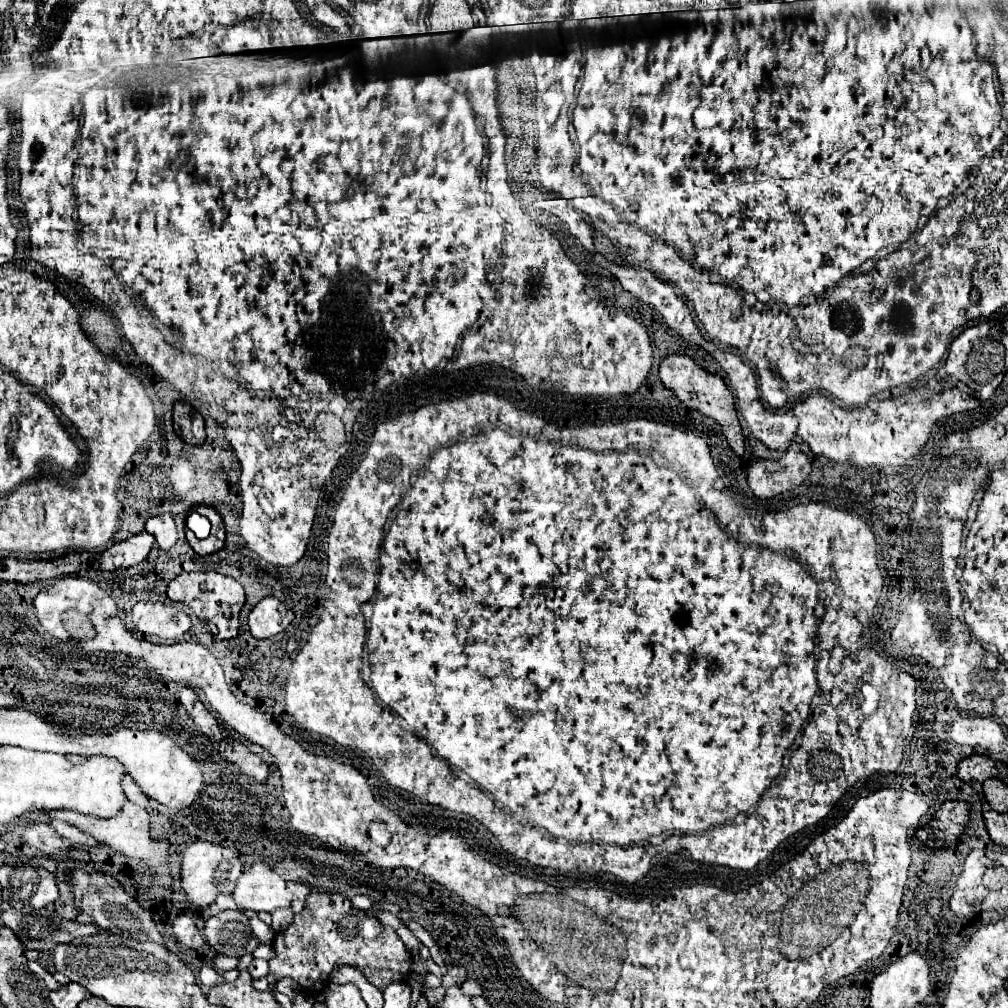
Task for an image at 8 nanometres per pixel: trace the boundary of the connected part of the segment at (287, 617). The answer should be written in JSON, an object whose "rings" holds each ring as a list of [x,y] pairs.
{"rings":[[[263,598],[249,614],[249,632],[253,638],[263,640],[283,632],[293,620],[293,612],[287,610],[277,598]]]}

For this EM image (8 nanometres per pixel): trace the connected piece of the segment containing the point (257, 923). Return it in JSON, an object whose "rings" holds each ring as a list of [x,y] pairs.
{"rings":[[[253,918],[253,920],[251,920],[251,928],[253,928],[253,932],[255,932],[255,936],[257,936],[259,940],[263,940],[263,942],[267,942],[267,940],[271,940],[271,936],[273,936],[273,932],[271,932],[271,928],[269,928],[267,924],[263,924],[261,920],[257,920],[257,918]]]}

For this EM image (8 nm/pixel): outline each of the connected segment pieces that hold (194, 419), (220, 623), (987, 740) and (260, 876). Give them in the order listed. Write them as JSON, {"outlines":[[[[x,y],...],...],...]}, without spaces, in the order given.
{"outlines":[[[[175,402],[173,406],[173,426],[177,436],[191,446],[201,446],[205,442],[205,422],[203,416],[187,402]]],[[[185,572],[171,580],[171,584],[167,586],[167,596],[175,602],[189,606],[197,614],[199,620],[207,620],[215,624],[219,630],[217,634],[219,640],[231,640],[237,636],[239,612],[245,604],[243,586],[237,580],[217,574],[217,572]]],[[[963,718],[949,726],[949,738],[957,744],[971,746],[979,754],[991,754],[995,758],[995,752],[1001,752],[1001,740],[1005,740],[1003,730],[995,720],[991,718]]],[[[253,864],[249,872],[243,872],[233,890],[233,900],[245,910],[273,912],[277,908],[291,906],[291,892],[285,880],[265,864]]]]}

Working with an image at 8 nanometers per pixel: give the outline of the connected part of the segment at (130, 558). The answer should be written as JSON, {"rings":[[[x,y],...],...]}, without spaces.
{"rings":[[[139,532],[99,554],[99,568],[101,570],[123,570],[147,560],[155,538],[149,532]]]}

